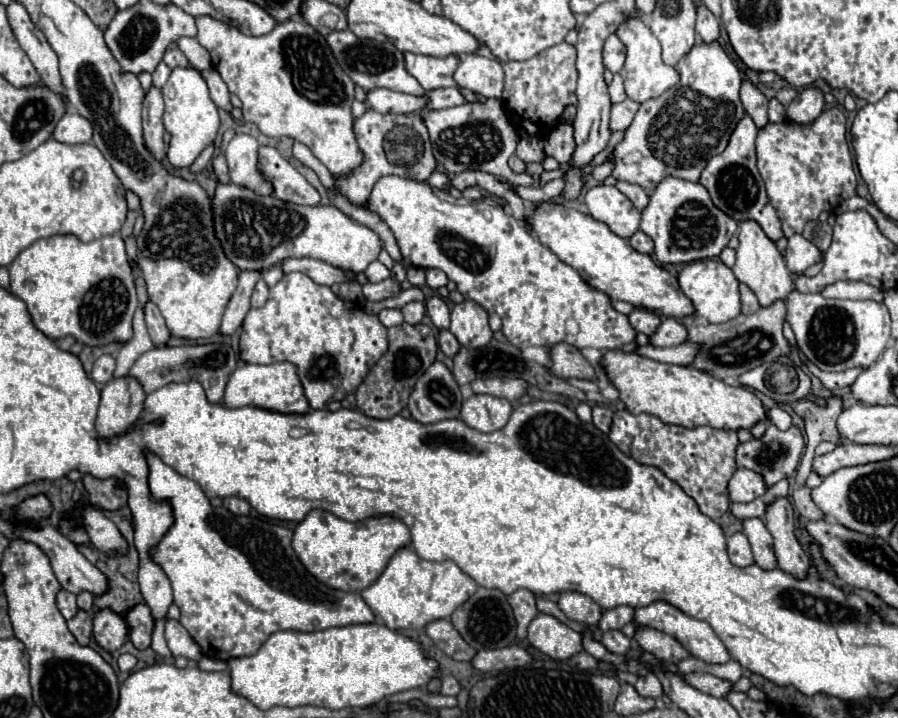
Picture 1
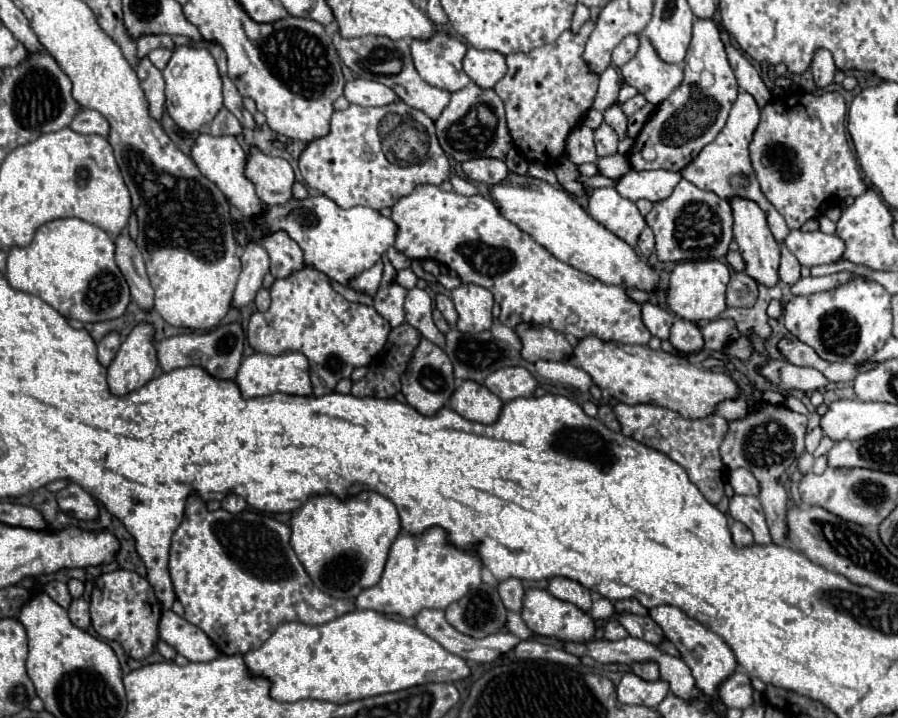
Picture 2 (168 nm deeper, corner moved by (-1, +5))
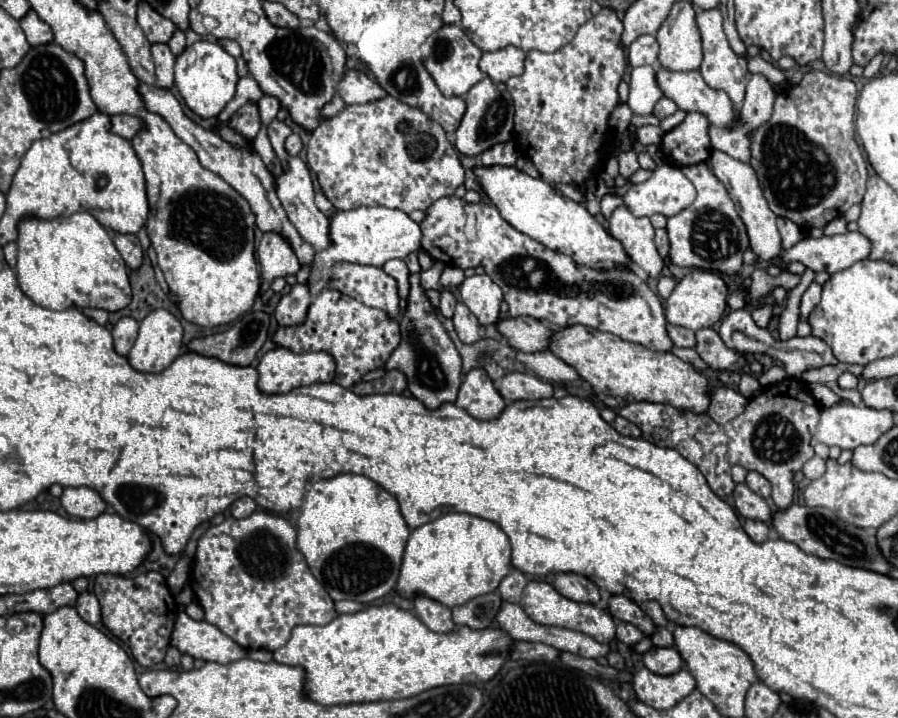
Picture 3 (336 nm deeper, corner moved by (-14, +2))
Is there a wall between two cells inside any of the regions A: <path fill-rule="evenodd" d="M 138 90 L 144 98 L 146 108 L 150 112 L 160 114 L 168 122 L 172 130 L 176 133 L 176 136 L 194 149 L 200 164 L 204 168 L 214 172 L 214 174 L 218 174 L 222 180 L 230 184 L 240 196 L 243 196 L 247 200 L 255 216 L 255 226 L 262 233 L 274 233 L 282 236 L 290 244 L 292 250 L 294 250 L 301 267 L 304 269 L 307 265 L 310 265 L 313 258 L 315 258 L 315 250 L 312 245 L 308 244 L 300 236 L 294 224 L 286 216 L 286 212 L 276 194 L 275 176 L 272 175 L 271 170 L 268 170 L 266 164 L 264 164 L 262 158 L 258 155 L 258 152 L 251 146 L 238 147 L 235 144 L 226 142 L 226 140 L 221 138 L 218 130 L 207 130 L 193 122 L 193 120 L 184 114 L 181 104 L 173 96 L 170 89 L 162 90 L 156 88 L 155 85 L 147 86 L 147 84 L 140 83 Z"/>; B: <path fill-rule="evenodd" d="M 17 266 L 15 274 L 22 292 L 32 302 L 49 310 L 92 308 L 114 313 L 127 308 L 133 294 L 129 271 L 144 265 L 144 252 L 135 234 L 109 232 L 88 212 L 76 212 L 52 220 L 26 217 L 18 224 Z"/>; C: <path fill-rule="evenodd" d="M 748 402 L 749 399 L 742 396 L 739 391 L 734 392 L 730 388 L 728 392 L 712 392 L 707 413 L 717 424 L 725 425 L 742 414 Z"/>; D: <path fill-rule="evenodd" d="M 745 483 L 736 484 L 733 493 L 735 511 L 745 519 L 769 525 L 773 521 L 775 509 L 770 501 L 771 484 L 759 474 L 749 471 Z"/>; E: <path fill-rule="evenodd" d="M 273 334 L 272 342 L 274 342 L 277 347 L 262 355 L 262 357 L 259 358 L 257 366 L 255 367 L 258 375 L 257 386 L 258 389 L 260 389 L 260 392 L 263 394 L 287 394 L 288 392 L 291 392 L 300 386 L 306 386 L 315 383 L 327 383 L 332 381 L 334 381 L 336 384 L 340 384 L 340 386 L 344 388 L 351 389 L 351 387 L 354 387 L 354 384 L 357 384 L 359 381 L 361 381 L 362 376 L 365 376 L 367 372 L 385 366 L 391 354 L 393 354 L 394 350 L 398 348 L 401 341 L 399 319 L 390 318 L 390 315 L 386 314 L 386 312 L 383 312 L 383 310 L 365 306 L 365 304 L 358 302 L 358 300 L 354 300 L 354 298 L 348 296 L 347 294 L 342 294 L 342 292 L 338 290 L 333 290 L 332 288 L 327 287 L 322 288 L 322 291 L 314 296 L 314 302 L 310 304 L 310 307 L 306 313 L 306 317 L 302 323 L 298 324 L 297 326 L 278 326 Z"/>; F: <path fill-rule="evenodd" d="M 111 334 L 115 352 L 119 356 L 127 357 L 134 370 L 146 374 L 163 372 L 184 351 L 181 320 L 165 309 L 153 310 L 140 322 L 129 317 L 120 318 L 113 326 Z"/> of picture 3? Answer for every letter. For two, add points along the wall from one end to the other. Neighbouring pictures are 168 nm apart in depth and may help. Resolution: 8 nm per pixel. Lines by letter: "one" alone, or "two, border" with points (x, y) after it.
A: one
B: two, border (112, 234), (113, 245), (129, 270)
C: one
D: two, border (744, 483), (753, 491), (769, 500)
E: two, border (277, 347), (285, 347), (296, 353), (303, 351), (325, 351), (333, 359), (333, 380)
F: two, border (139, 322), (137, 335), (127, 356)

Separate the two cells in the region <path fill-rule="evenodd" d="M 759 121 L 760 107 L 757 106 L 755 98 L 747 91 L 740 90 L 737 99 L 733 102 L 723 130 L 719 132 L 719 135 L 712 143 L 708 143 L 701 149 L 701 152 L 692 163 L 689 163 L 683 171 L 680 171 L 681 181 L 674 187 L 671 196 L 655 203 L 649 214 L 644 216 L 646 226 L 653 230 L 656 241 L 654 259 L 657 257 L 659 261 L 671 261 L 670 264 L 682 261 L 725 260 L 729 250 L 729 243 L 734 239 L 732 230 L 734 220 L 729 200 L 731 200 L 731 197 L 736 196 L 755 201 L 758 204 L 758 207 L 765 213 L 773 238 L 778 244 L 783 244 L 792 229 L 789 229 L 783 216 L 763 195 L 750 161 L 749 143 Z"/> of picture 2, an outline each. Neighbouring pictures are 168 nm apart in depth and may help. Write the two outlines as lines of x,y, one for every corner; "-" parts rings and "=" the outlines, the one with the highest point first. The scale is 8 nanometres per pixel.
740,90
737,99
733,102
723,130
719,132
719,135
712,143
708,143
701,149
701,152
692,163
689,163
680,172
682,178
686,178
685,184
696,190
705,190
715,194
732,195
734,197
739,196
755,201
758,207
765,213
773,238
775,238
778,244
782,245
792,229
789,229
783,216
763,195
750,161
749,143
759,121
760,107
757,106
755,98
747,91
=
686,178
674,187
668,199
653,205
649,214
644,216
646,226
653,230
656,249
654,259
671,261
725,260
729,243
734,239
733,215
729,200
732,195
715,194
705,190
696,190
685,184

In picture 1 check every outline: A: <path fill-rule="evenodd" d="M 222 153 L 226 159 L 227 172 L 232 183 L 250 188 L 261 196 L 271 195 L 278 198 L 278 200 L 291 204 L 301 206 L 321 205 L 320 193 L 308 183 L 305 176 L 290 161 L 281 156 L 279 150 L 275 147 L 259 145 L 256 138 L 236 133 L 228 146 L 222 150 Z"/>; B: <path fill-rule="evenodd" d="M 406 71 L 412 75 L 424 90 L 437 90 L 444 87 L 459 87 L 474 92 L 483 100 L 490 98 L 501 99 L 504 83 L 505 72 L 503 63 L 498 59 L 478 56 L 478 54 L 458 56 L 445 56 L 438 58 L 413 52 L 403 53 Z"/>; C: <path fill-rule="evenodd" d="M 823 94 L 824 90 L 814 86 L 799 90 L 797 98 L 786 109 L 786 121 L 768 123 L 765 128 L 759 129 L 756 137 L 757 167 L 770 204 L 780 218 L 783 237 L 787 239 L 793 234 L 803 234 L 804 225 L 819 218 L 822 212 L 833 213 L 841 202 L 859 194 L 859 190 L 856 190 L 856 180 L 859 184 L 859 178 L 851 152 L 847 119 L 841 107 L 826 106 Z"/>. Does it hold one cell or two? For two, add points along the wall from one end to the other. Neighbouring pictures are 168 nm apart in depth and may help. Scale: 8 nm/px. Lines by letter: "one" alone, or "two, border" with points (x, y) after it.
A: two, border (259, 145), (256, 164), (263, 178), (271, 187), (271, 195)
B: two, border (461, 57), (452, 75), (457, 86)
C: two, border (826, 106), (811, 123), (801, 124), (787, 119)

